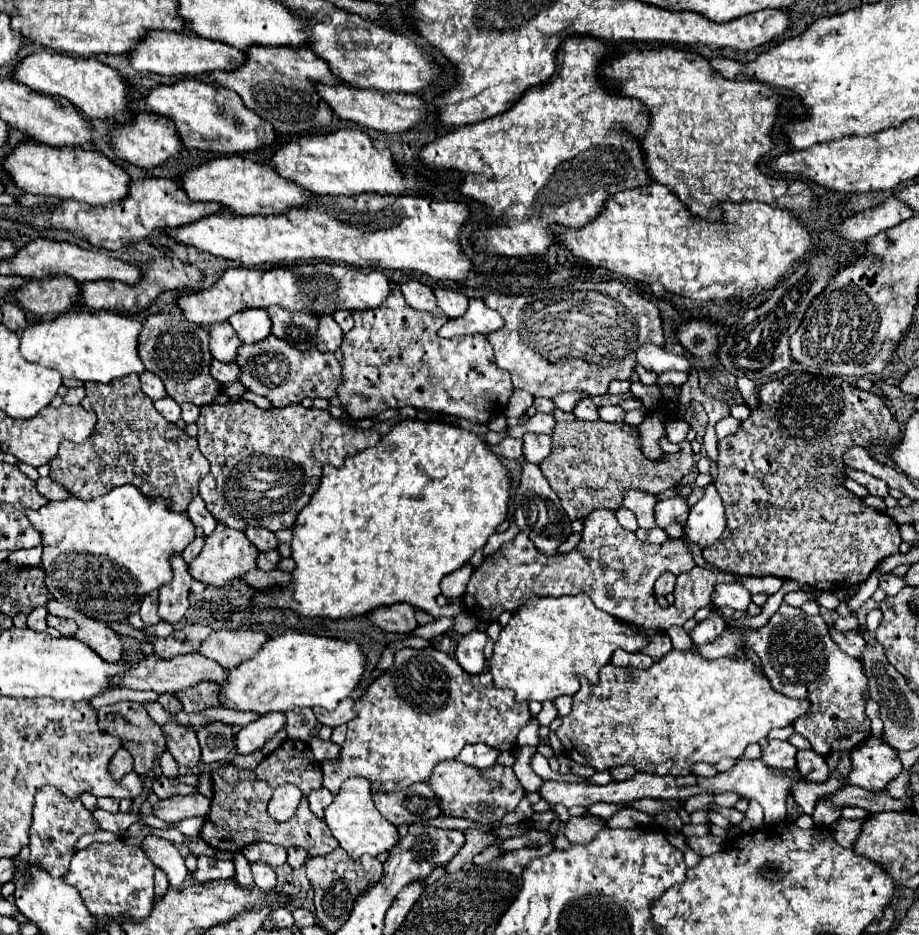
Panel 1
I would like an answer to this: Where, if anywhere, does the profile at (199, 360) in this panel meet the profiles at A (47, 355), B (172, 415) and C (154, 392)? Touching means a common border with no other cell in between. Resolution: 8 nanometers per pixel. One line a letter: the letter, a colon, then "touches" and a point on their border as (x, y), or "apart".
A: touches (138, 346)
B: touches (174, 399)
C: touches (160, 380)

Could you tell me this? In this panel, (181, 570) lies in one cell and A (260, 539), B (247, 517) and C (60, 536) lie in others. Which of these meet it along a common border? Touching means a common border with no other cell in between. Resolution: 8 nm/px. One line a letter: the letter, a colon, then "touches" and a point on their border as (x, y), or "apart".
A: apart
B: apart
C: touches (172, 571)

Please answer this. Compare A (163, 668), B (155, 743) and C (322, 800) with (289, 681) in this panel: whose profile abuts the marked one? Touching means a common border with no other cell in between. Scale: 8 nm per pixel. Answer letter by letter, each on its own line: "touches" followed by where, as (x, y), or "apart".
A: touches (226, 678)
B: apart
C: apart

